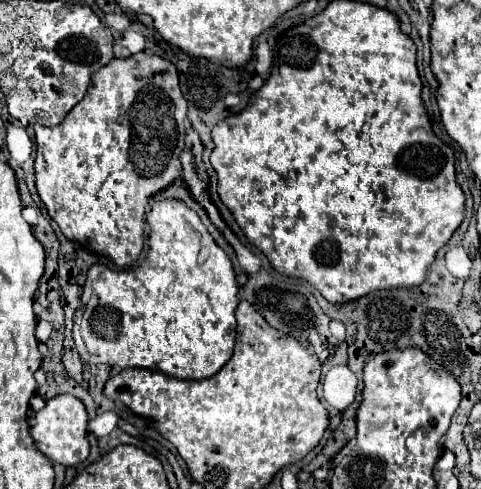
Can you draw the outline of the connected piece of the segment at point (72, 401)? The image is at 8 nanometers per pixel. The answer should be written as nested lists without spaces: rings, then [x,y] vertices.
[[[59,394],[47,400],[45,408],[35,414],[35,426],[31,428],[31,436],[35,446],[51,460],[63,466],[75,466],[89,456],[89,440],[87,440],[87,412],[79,398],[71,394]]]

